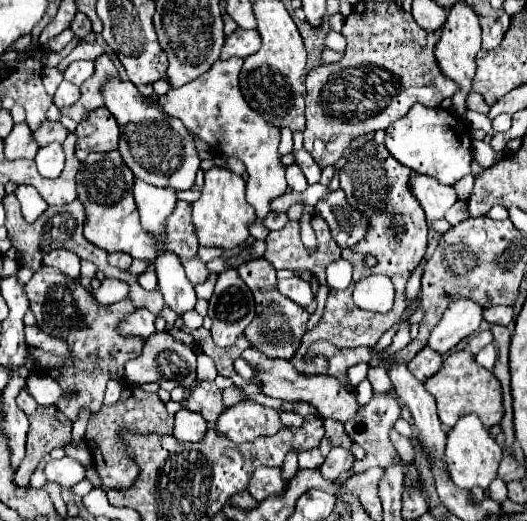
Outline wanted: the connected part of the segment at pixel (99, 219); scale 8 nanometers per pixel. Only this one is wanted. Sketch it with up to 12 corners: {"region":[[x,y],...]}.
{"region":[[119,151],[77,173],[85,239],[151,265],[159,241],[139,223],[135,175]]}

